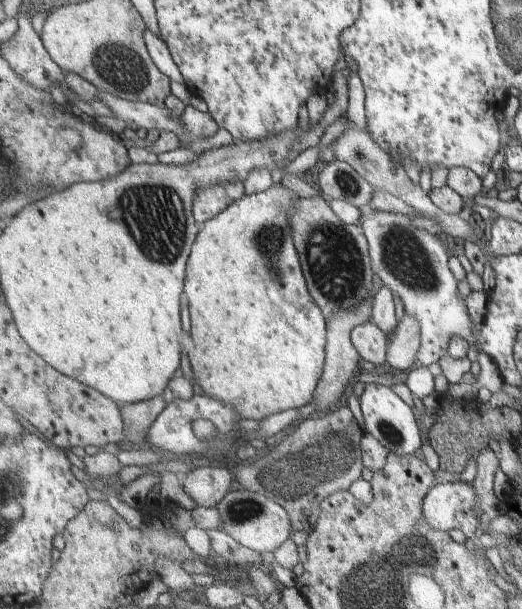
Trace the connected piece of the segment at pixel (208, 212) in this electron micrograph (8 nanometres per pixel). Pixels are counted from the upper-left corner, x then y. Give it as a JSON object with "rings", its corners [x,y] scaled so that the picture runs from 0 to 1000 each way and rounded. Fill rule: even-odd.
{"rings":[[[466,299],[448,302],[418,302],[412,307],[387,310],[379,304],[379,323],[372,340],[372,351],[383,371],[393,369],[410,356],[421,355],[443,335],[469,323]]]}

